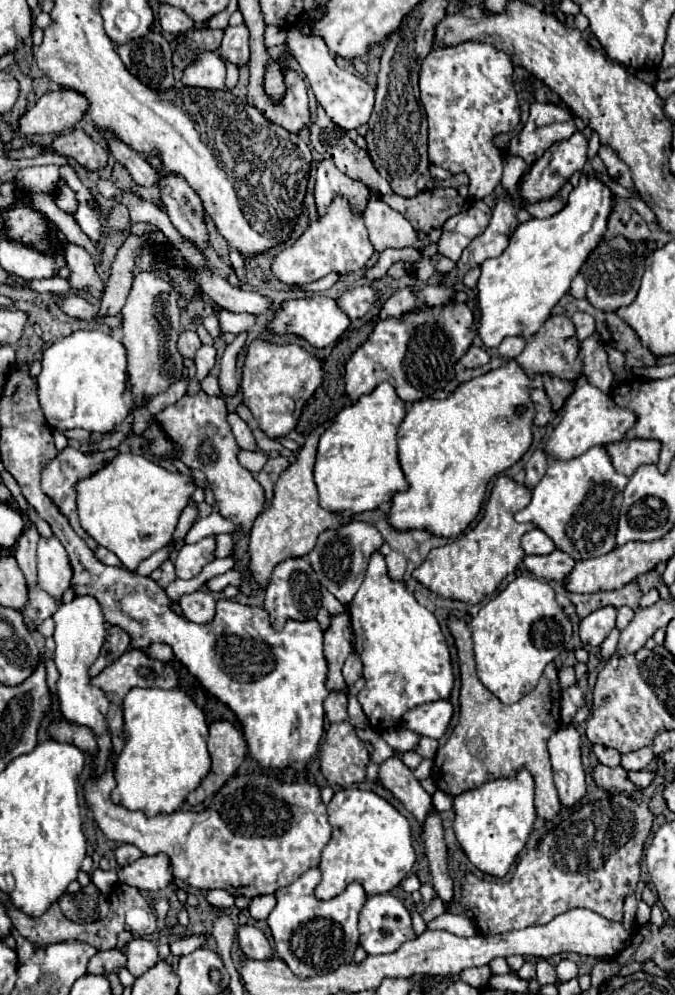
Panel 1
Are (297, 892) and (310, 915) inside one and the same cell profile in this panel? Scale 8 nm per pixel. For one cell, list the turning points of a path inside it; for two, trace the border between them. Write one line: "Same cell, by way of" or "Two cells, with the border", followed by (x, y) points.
Same cell, by way of (300, 902)

